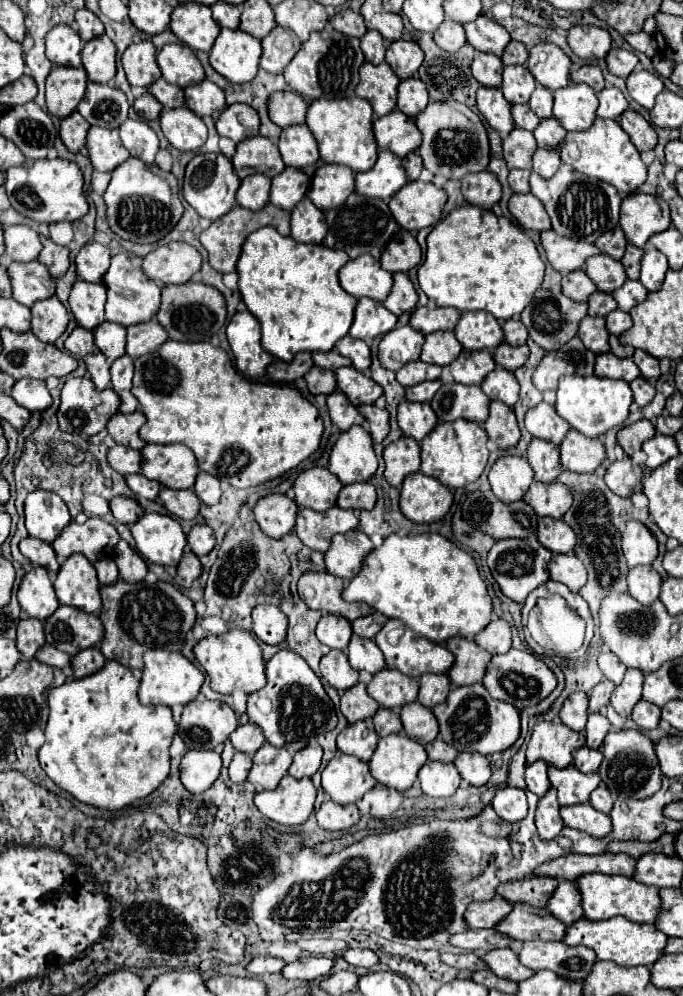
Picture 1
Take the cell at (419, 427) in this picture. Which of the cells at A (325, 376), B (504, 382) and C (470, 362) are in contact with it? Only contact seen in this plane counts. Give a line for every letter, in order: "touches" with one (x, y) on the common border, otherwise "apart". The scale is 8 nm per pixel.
A: apart
B: apart
C: apart

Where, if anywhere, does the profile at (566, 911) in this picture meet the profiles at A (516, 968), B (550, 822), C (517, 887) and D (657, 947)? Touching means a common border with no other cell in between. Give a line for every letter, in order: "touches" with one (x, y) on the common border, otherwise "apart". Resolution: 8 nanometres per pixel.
A: apart
B: apart
C: touches (552, 893)
D: touches (576, 921)

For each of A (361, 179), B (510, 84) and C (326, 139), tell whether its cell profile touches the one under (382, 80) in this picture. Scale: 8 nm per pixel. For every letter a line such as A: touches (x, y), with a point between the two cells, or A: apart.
A: apart
B: apart
C: touches (368, 103)

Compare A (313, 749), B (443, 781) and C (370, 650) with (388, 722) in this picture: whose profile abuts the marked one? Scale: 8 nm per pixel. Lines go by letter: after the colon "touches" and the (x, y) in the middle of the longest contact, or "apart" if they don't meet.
A: apart
B: apart
C: apart

